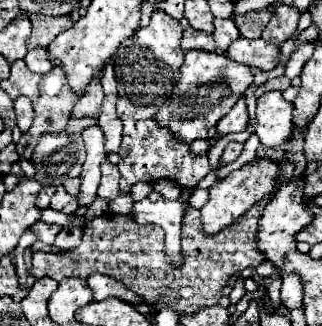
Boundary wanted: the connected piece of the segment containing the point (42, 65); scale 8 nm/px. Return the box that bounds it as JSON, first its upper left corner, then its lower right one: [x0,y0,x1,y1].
[24,46,52,74]

